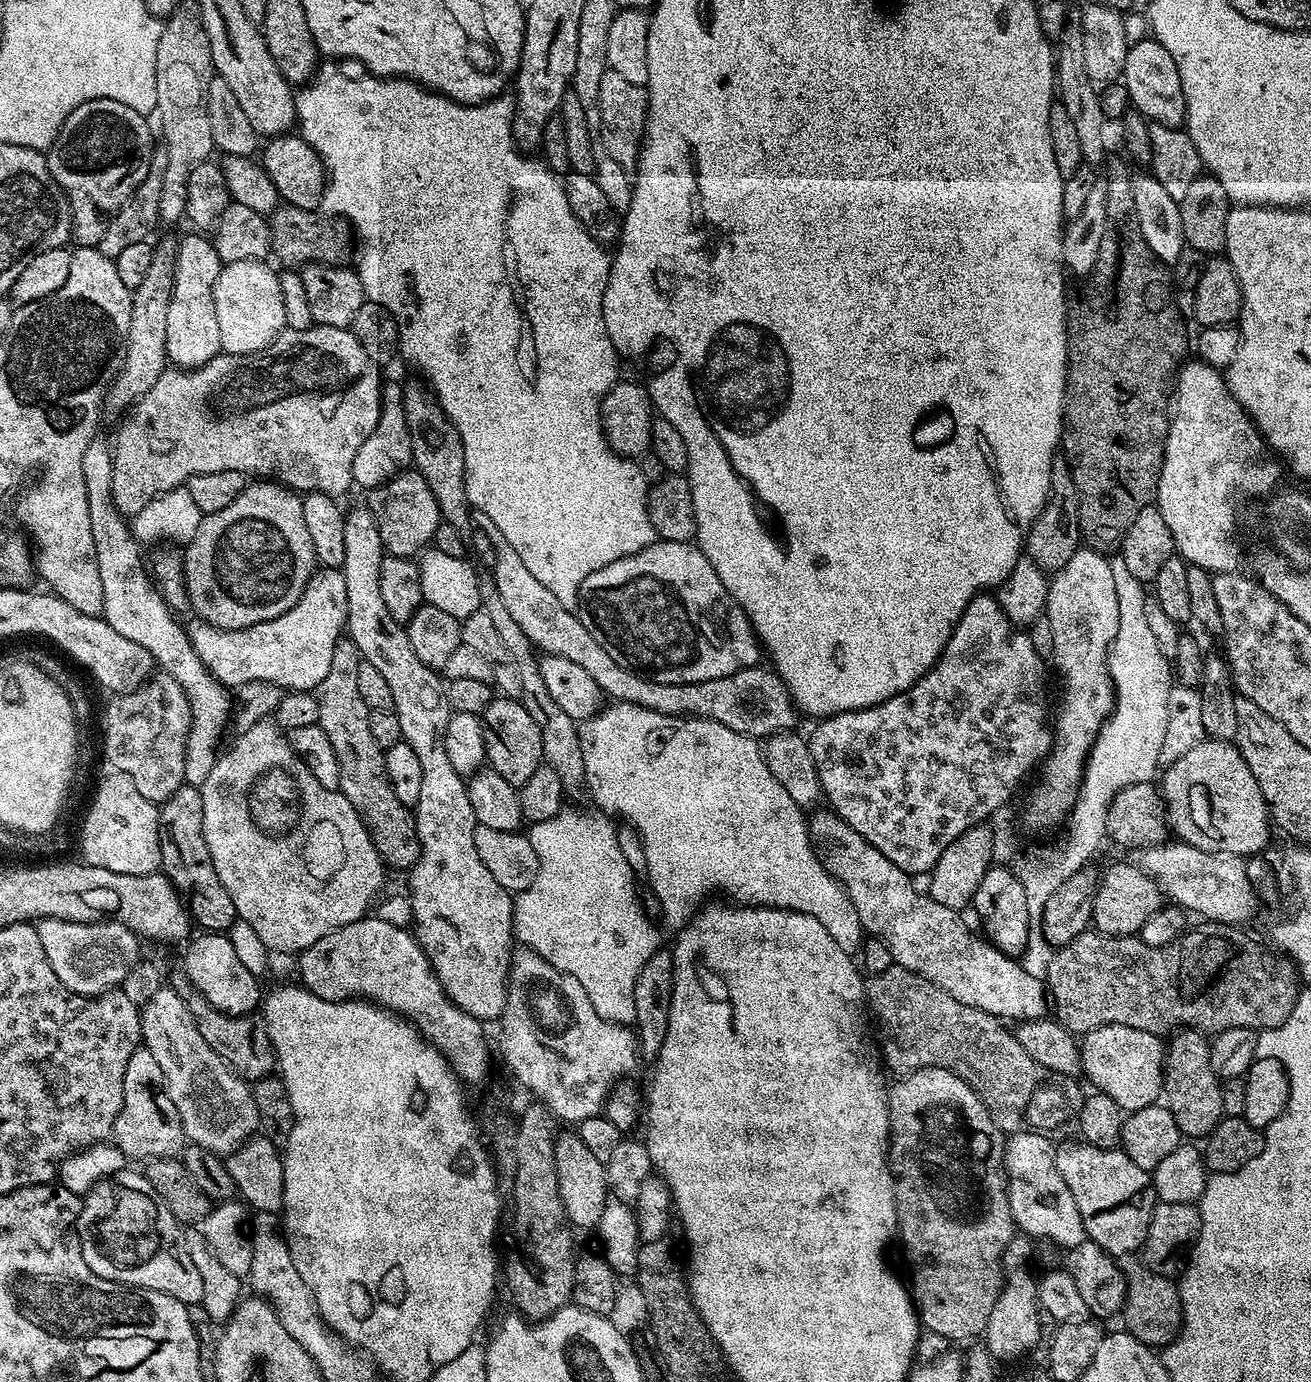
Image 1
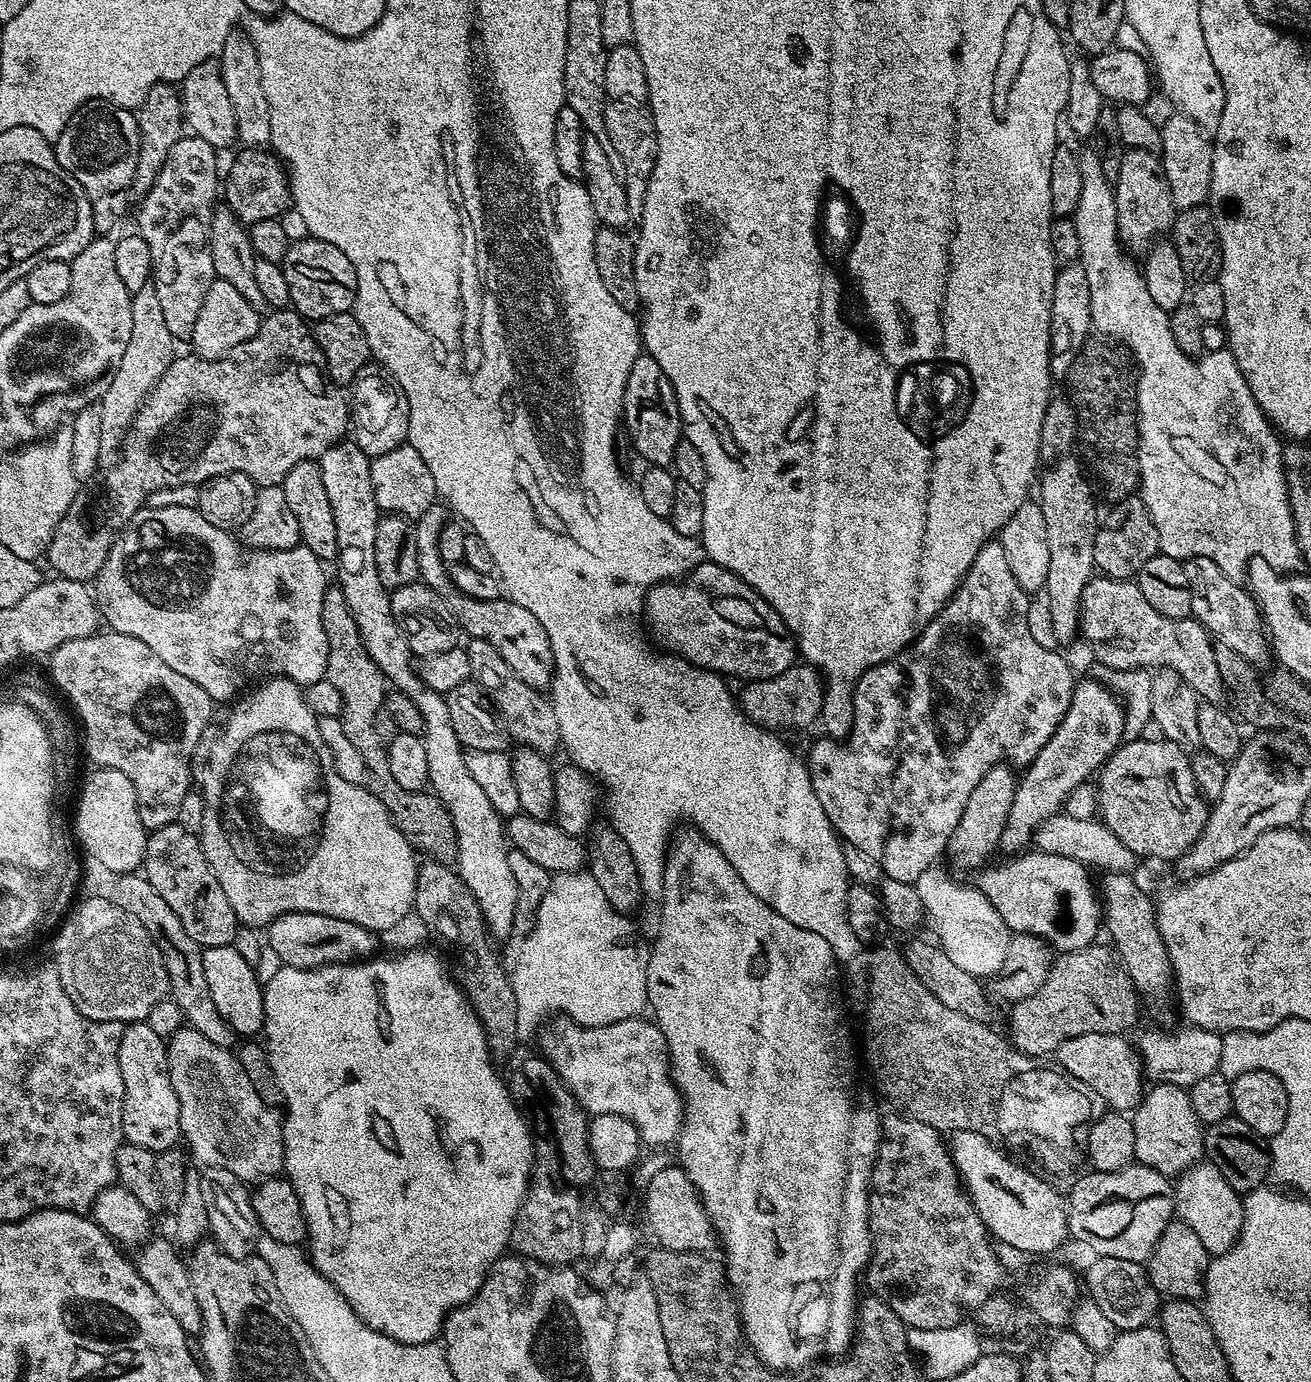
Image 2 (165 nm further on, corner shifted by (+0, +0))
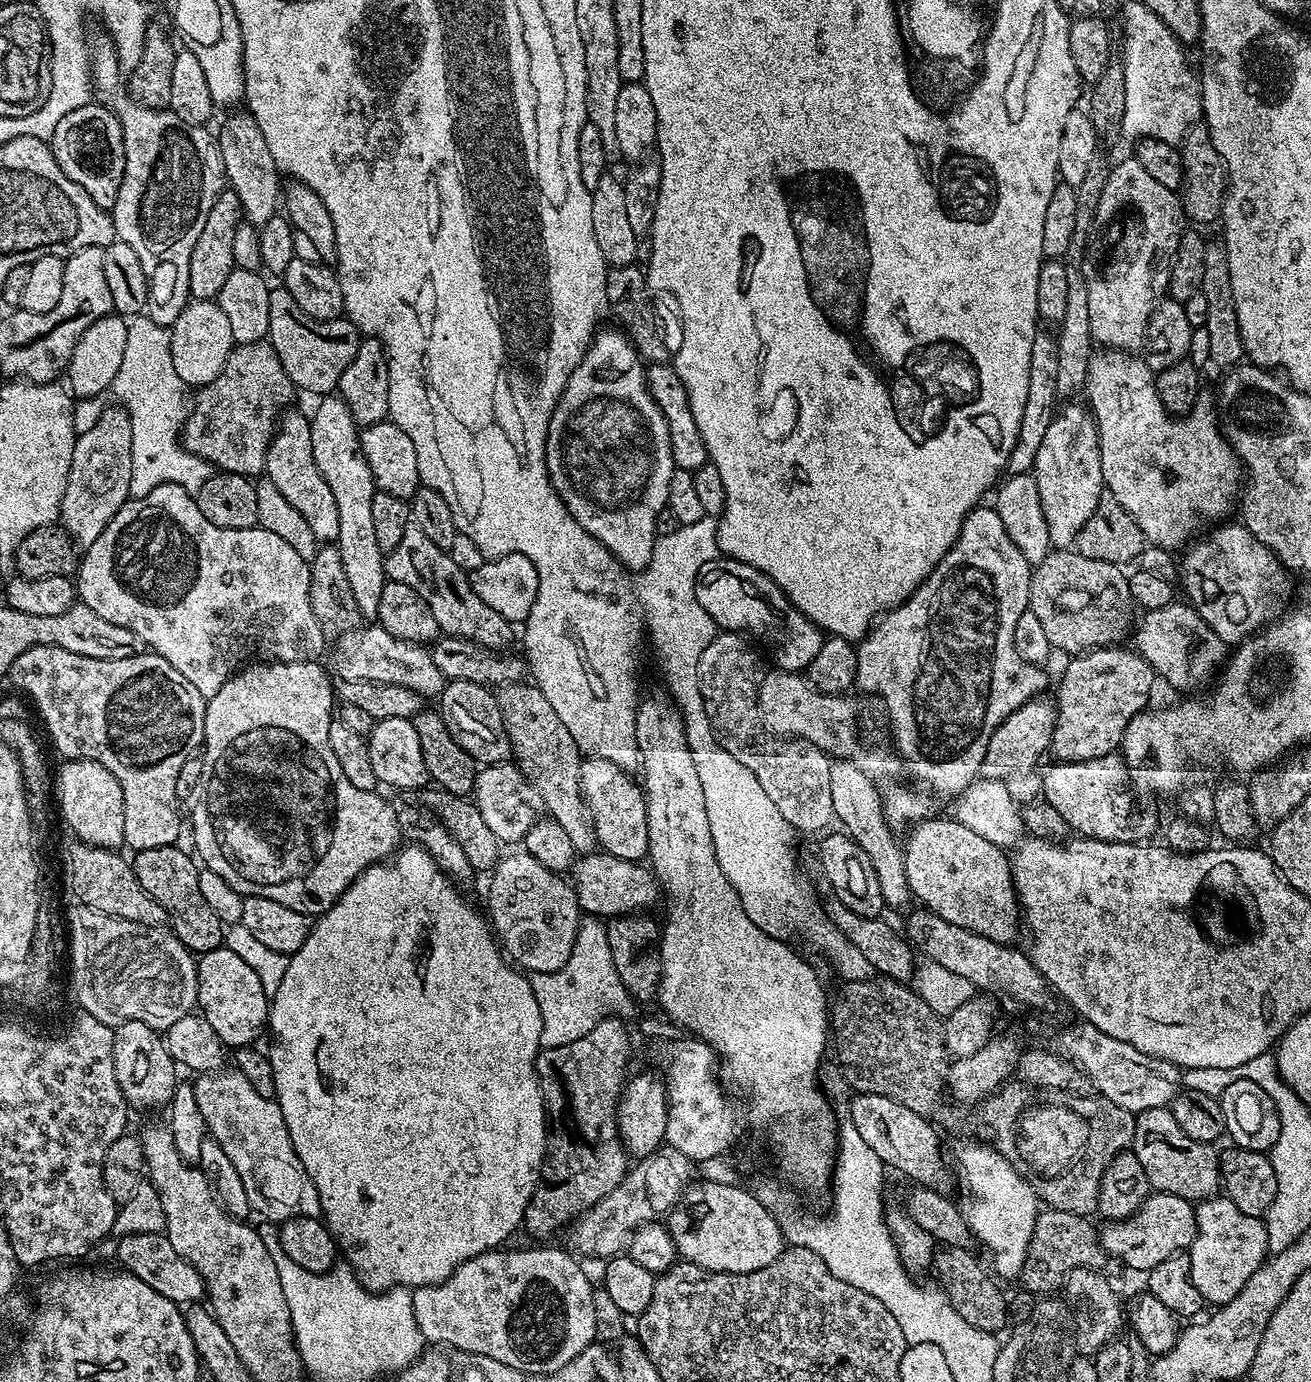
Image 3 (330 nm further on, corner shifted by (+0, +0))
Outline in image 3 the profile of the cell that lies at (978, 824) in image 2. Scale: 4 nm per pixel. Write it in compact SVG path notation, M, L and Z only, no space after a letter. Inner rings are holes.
M1037 698L1027 700L1014 714L1010 714L1000 723L998 730L990 738L990 746L986 746L986 758L980 767L980 776L986 780L1007 781L1015 772L1032 770L1052 747L1052 735L1056 725L1056 706L1051 699Z

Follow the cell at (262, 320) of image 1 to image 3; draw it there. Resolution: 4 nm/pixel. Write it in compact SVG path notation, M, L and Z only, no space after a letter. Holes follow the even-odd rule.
M189 299L182 314L178 314L178 318L170 325L170 332L172 337L168 340L166 355L180 381L186 386L203 386L214 382L234 347L230 321L220 309L219 303L216 300Z

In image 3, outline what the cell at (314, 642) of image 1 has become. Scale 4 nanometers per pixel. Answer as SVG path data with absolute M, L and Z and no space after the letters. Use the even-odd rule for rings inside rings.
M163 484L150 490L150 494L127 500L118 510L118 514L110 518L106 530L102 530L102 534L94 538L94 542L83 553L74 576L76 595L79 603L90 606L90 610L94 610L94 614L99 614L101 618L106 618L106 622L114 622L114 626L126 626L126 630L134 630L134 634L138 634L145 646L157 656L166 658L166 662L170 662L170 666L174 666L174 670L178 670L182 678L186 678L197 688L198 694L207 698L218 694L218 690L222 690L222 686L237 669L247 665L253 658L259 658L264 662L316 662L321 659L326 637L320 628L318 618L314 618L314 610L310 610L309 561L296 548L299 547L293 541L278 538L278 534L259 526L242 530L214 526L214 522L207 520L202 510L198 510L193 493L187 492L177 484Z

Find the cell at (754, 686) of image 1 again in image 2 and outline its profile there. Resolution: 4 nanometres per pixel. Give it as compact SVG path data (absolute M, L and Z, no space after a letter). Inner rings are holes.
M797 662L790 666L790 670L782 670L774 678L765 680L754 680L743 685L744 693L738 696L738 703L745 716L754 724L769 730L780 730L776 728L804 728L807 724L816 724L820 719L822 702L824 701L825 681L819 672L811 664Z

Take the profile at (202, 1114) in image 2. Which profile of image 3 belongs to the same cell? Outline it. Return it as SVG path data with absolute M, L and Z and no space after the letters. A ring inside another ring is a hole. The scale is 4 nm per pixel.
M235 1070L201 1072L195 1077L192 1089L194 1098L198 1098L198 1110L202 1112L202 1118L208 1127L208 1136L216 1140L218 1146L226 1150L226 1158L234 1162L234 1170L238 1170L238 1178L242 1178L242 1186L246 1186L248 1207L253 1213L261 1212L263 1219L268 1222L283 1222L291 1216L321 1215L320 1195L290 1142L282 1110L275 1099L262 1098L262 1094L250 1086L249 1080Z

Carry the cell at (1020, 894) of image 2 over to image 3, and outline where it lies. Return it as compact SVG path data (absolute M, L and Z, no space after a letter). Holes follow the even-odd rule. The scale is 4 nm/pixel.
M955 818L936 819L920 821L902 844L906 878L913 897L954 926L962 926L1005 946L1015 945L1016 935L1022 932L1022 909L1009 853L994 846L994 842L986 842L982 834L974 834L970 826L962 826Z

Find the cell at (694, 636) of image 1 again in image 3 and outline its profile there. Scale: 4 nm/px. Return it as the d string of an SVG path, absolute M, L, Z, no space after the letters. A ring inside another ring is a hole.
M717 558L702 566L696 579L696 597L702 602L702 610L714 618L717 629L749 637L765 636L779 671L803 673L824 645L826 636L822 629L803 616L769 576L746 562Z

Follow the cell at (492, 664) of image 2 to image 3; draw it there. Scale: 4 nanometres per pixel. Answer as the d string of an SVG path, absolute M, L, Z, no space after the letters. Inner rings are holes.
M532 682L505 684L495 693L495 698L502 710L502 722L506 726L506 734L512 747L511 759L520 769L520 773L534 786L534 790L538 790L538 794L544 803L544 812L552 820L558 822L562 826L562 830L566 830L566 834L570 838L570 846L574 846L574 850L578 854L597 851L598 845L594 826L588 808L584 805L582 790L580 789L582 753L574 742L574 738L570 738L570 730L566 730L562 718L558 718L558 713L554 710L554 706L550 706L546 694L542 694L542 690Z

